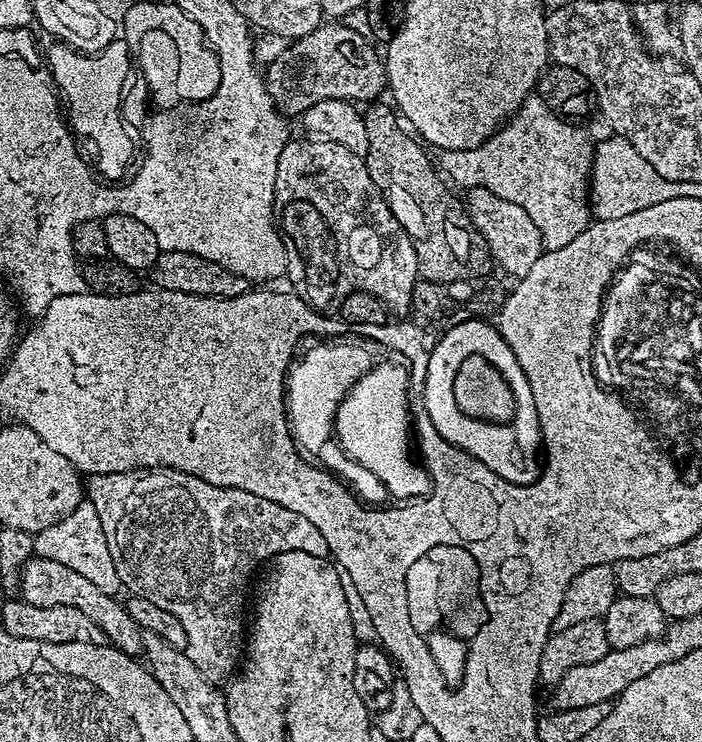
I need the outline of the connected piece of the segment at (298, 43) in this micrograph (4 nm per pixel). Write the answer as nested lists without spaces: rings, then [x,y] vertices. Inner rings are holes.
[[[342,22],[321,23],[310,34],[298,40],[291,41],[284,46],[284,50],[271,62],[268,70],[265,69],[265,84],[271,98],[278,108],[287,115],[303,113],[314,106],[316,102],[326,101],[328,98],[351,100],[355,104],[368,104],[377,101],[384,94],[388,85],[388,76],[385,72],[383,57],[377,54],[376,47],[367,35],[356,32]]]

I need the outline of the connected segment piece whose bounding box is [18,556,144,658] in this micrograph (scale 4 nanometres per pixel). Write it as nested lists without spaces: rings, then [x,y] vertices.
[[[36,556],[25,563],[18,581],[19,595],[34,606],[74,606],[104,631],[104,639],[111,647],[136,658],[144,651],[142,629],[130,618],[127,607],[116,596],[107,596],[85,575],[78,574],[59,562]]]

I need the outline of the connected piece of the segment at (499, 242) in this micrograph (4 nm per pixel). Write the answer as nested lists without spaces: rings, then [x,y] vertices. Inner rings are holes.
[[[485,188],[467,189],[466,211],[472,224],[482,234],[493,261],[499,267],[501,264],[512,278],[525,276],[542,251],[540,231],[538,226],[534,226],[530,214],[526,214],[526,210],[518,206],[518,202],[506,202],[506,198],[498,198]]]

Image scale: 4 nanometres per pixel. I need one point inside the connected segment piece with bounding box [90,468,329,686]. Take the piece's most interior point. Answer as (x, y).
(191, 547)

